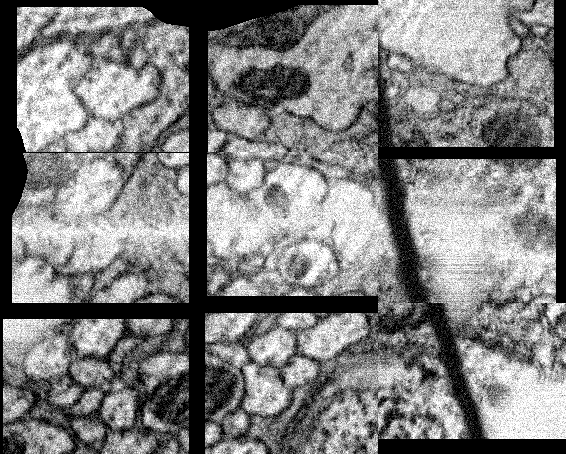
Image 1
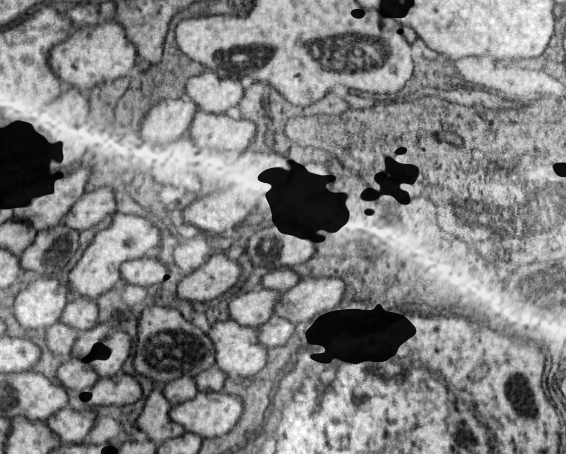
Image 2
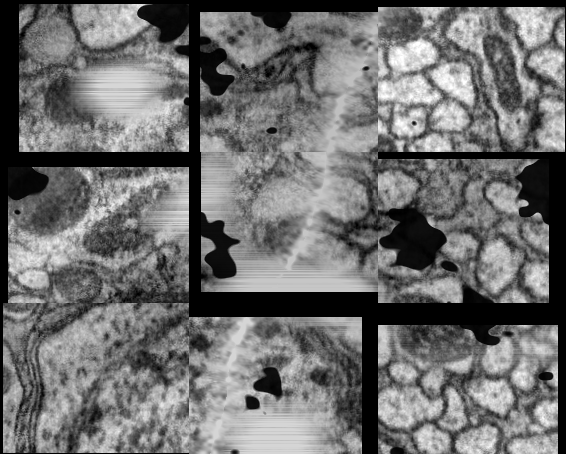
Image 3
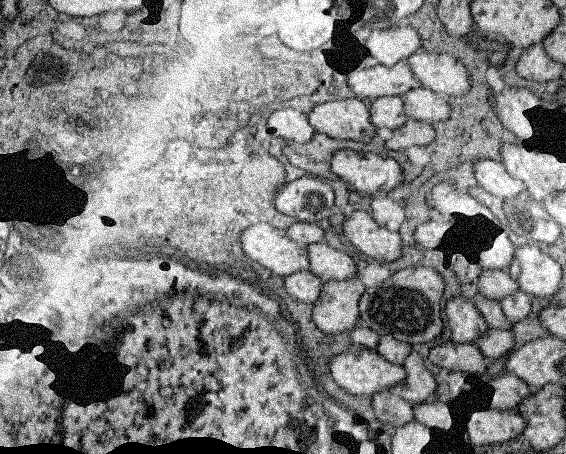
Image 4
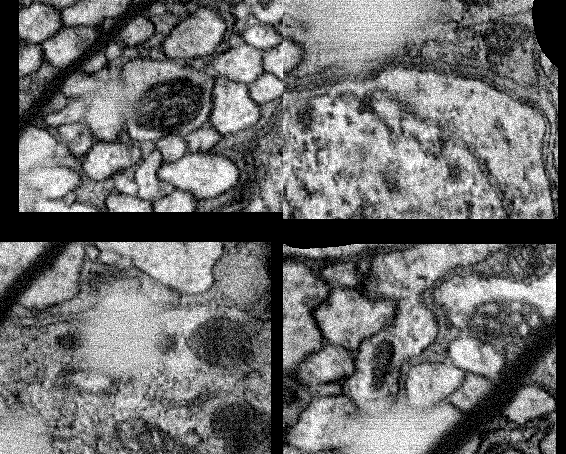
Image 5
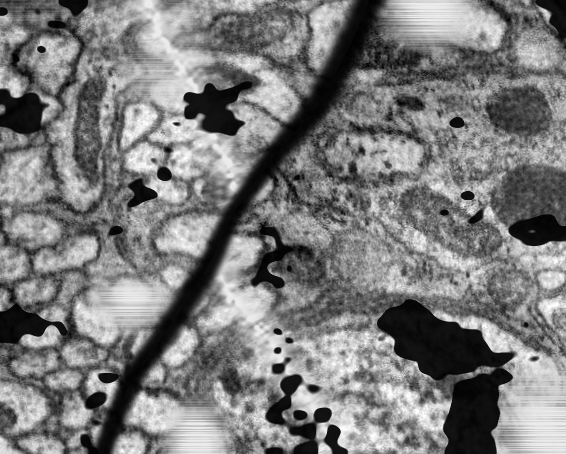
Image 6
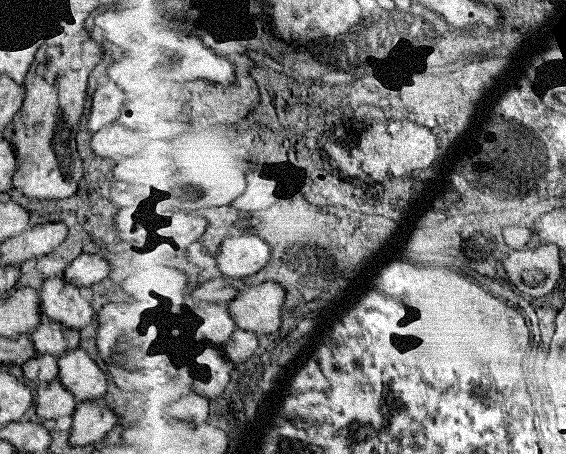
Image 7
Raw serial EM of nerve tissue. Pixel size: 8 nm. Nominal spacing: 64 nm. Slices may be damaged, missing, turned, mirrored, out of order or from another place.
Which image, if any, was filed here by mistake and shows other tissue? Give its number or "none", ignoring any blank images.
none

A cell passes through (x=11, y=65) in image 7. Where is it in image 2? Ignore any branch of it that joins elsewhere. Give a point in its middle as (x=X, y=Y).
(x=90, y=55)

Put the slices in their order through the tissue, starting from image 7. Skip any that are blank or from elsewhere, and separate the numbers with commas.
7, 6, 3, 5, 1, 4, 2

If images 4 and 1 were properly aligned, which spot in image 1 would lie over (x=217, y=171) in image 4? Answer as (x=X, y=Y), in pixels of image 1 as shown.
(x=382, y=251)

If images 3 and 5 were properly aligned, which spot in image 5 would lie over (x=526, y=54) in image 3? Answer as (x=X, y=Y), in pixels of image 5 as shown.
(x=349, y=355)

